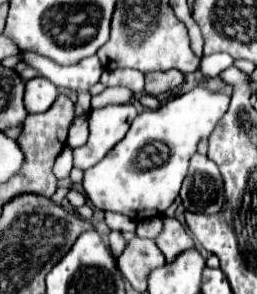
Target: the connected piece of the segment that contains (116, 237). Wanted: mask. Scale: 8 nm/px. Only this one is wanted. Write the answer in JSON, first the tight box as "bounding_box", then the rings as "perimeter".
{"bounding_box":[110,232,126,256],"perimeter":[[[110,232],[110,252],[114,256],[120,256],[124,252],[124,248],[126,248],[124,236],[120,232]]]}

